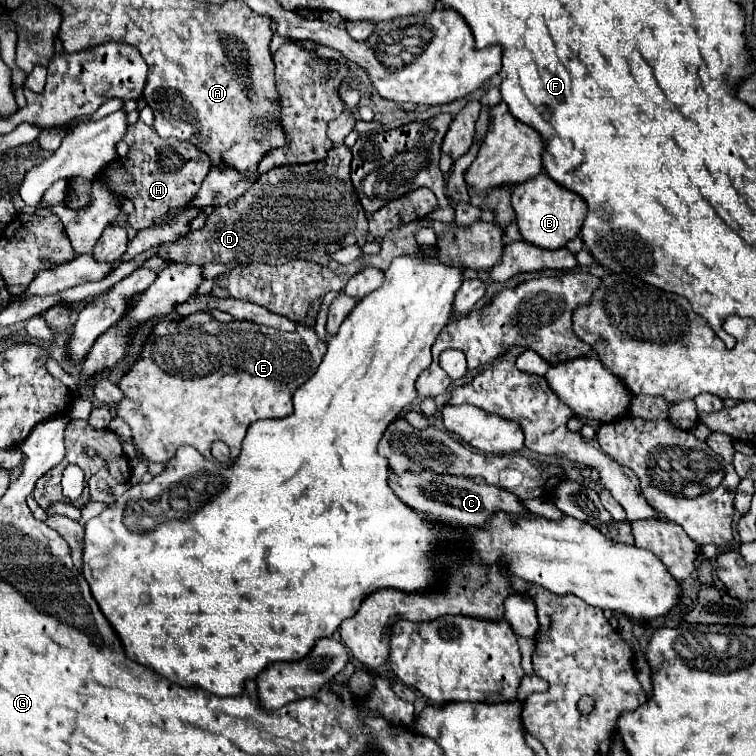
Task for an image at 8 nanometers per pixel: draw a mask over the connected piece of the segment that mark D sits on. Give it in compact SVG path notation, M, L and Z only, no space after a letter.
M346 144L334 146L328 152L328 158L318 164L298 164L298 166L276 166L268 170L266 174L260 174L258 180L238 198L224 206L214 206L212 212L206 216L206 224L192 230L186 238L164 244L156 252L164 262L176 262L176 264L196 264L202 266L206 262L214 264L252 264L252 262L264 262L264 264L286 264L290 260L312 260L316 264L326 266L330 262L330 254L326 248L330 244L340 242L346 234L352 234L356 242L362 246L366 242L368 234L368 222L364 208L360 208L358 196L350 182L350 148Z

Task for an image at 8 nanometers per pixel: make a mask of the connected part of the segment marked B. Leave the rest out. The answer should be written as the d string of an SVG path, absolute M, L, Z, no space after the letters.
M544 172L536 180L516 184L512 188L512 208L516 212L516 224L522 240L544 250L558 250L580 234L580 222L584 222L584 202L574 192L560 188Z

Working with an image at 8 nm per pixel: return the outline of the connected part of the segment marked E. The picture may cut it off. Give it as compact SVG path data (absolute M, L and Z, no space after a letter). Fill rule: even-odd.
M204 312L190 314L178 322L168 318L160 320L144 344L138 362L118 382L118 388L126 394L126 398L118 404L116 412L132 428L132 440L144 456L134 468L134 478L142 478L142 474L148 470L146 460L164 462L184 444L190 444L202 456L212 458L212 442L222 440L230 446L230 458L236 460L246 428L252 422L292 414L294 390L316 372L324 354L326 342L316 338L312 326L302 328L302 324L298 324L296 332L280 332L252 322L234 320L230 324L222 324Z

